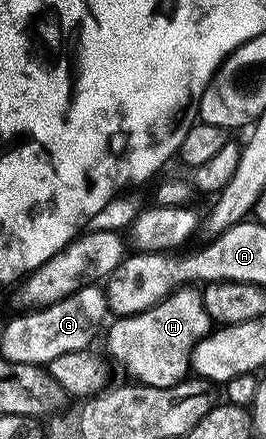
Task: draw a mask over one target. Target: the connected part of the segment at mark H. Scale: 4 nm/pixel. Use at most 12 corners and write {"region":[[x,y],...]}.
{"region":[[180,287],[115,317],[108,351],[138,384],[188,380],[213,328],[202,292]]}

